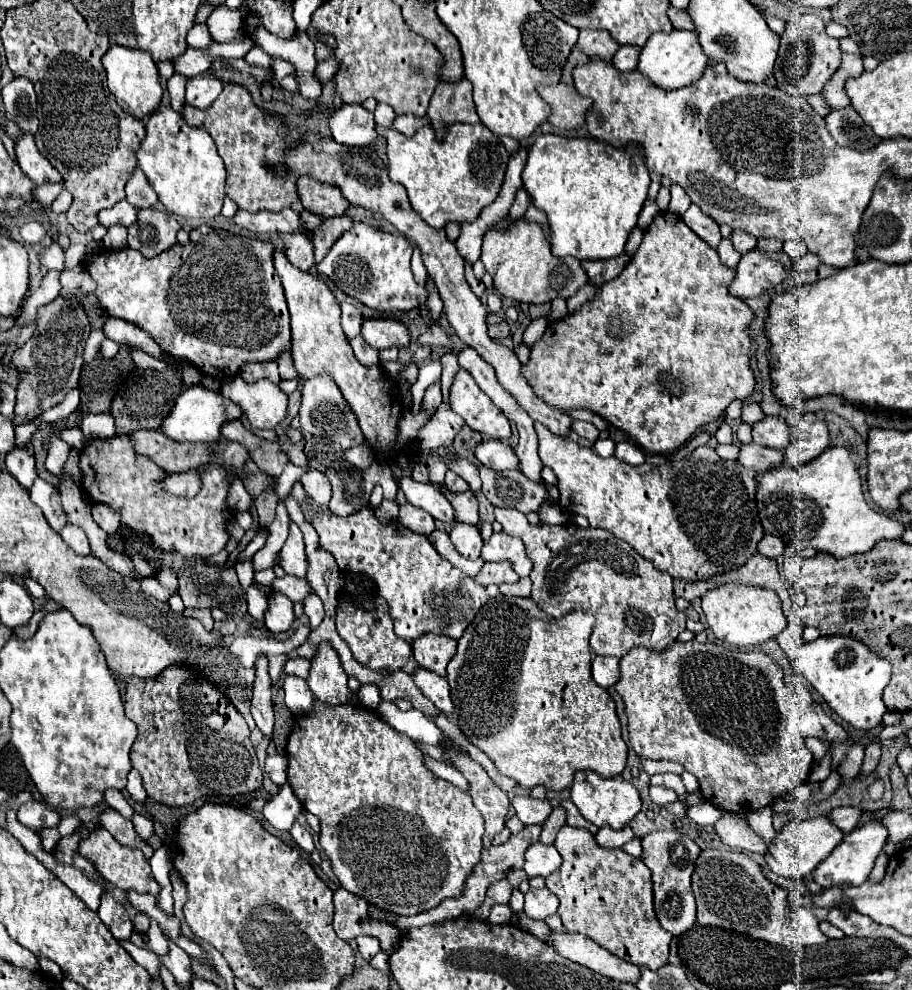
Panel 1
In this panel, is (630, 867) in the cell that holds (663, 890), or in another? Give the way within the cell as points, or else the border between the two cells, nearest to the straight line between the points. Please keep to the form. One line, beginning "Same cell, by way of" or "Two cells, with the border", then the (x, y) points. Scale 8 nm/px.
Two cells, with the border (641, 858), (642, 862), (651, 872), (653, 905), (656, 918), (660, 926), (673, 937)

